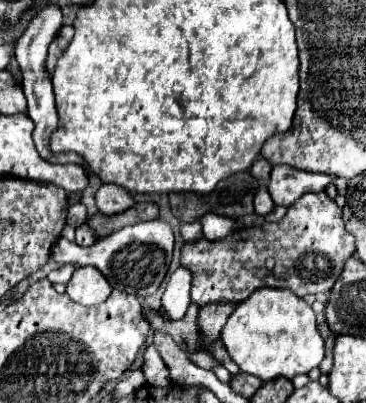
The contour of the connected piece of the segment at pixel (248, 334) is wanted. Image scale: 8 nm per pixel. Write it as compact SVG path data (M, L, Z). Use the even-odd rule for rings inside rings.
M256 290L240 302L222 328L222 342L242 372L264 382L278 376L292 380L298 374L308 374L324 358L324 340L316 326L316 314L290 290Z

